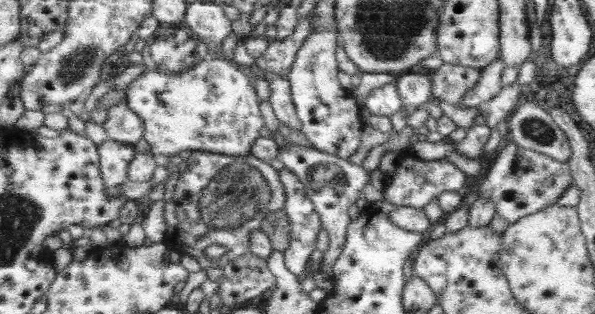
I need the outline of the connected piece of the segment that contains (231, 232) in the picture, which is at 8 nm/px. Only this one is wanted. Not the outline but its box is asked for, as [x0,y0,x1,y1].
[165,151,288,271]

